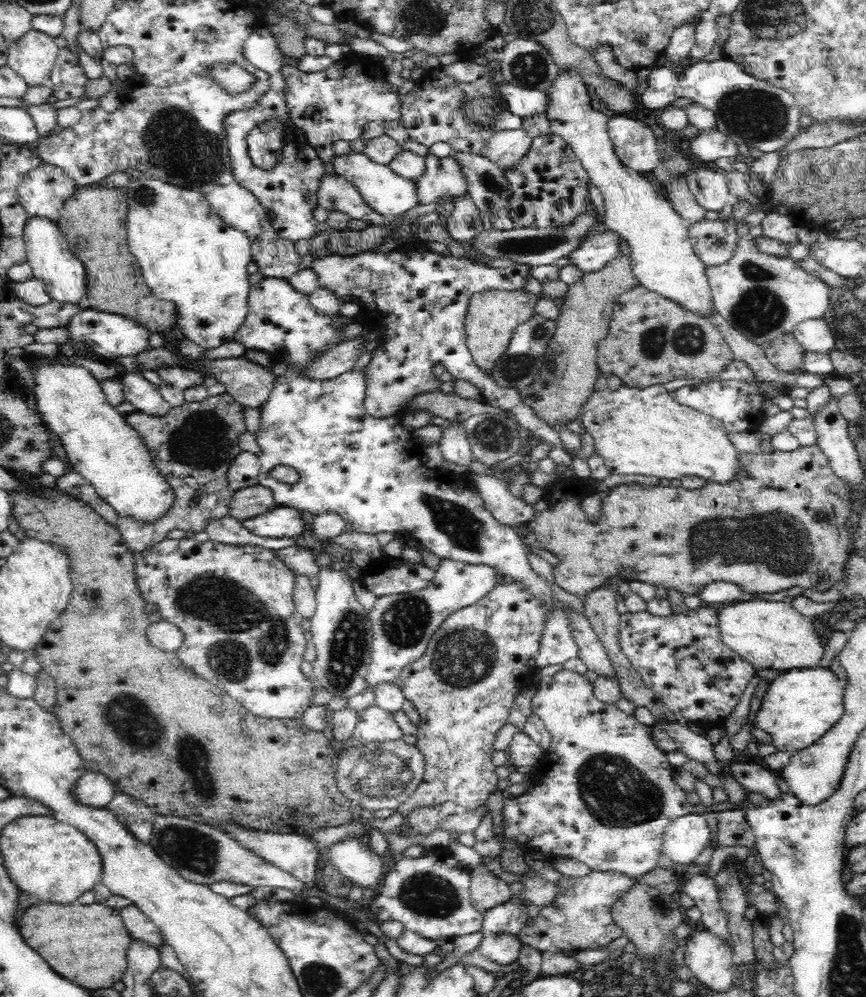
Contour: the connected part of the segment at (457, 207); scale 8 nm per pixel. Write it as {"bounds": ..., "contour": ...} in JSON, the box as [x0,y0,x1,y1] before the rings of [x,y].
{"bounds":[446,195,484,243],"contour":[[[464,195],[462,200],[454,203],[453,210],[447,217],[446,229],[450,237],[460,243],[472,241],[474,236],[478,236],[484,230],[480,211],[470,195]]]}

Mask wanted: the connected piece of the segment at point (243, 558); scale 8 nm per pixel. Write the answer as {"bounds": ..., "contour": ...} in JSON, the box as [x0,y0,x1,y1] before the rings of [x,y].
{"bounds":[134,538,318,719],"contour":[[[166,538],[162,540],[160,543],[156,544],[156,546],[152,546],[152,548],[148,550],[144,550],[143,552],[134,554],[134,571],[136,571],[136,581],[138,581],[138,591],[140,591],[140,595],[144,597],[147,603],[155,603],[158,605],[158,612],[162,617],[162,620],[168,621],[180,628],[182,633],[184,633],[184,642],[180,644],[180,648],[175,651],[180,661],[186,665],[186,667],[191,668],[197,675],[200,675],[202,678],[218,685],[221,689],[224,689],[232,698],[236,699],[246,710],[250,711],[253,715],[264,717],[265,719],[301,719],[302,714],[307,708],[312,706],[312,701],[310,701],[310,696],[314,694],[314,692],[318,689],[317,686],[312,684],[312,681],[308,679],[302,672],[302,662],[304,662],[304,651],[306,650],[306,638],[304,637],[304,629],[302,629],[302,616],[298,613],[298,610],[295,606],[294,597],[292,596],[292,592],[294,592],[294,584],[296,584],[296,573],[292,570],[288,569],[287,566],[280,560],[276,558],[276,553],[270,549],[261,548],[260,546],[234,546],[228,544],[220,544],[218,542],[213,542],[212,540],[208,540],[208,542],[198,542],[195,538],[178,538],[178,540],[172,540],[172,538]]]}

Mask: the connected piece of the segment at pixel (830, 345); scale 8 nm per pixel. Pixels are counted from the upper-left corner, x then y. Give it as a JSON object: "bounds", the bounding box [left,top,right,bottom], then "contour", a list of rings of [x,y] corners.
{"bounds":[792,318,835,354],"contour":[[[823,318],[805,320],[792,333],[805,351],[828,354],[835,349],[834,332]]]}

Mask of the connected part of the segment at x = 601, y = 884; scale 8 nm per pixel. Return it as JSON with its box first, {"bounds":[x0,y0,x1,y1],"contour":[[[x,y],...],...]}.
{"bounds":[517,871,637,953],"contour":[[[592,871],[582,878],[570,878],[562,875],[556,882],[558,894],[552,904],[542,906],[539,915],[517,934],[524,944],[529,944],[539,952],[562,953],[565,950],[578,952],[585,950],[602,950],[607,944],[620,936],[624,931],[614,922],[612,906],[622,898],[628,888],[637,882],[636,877],[614,871]]]}

